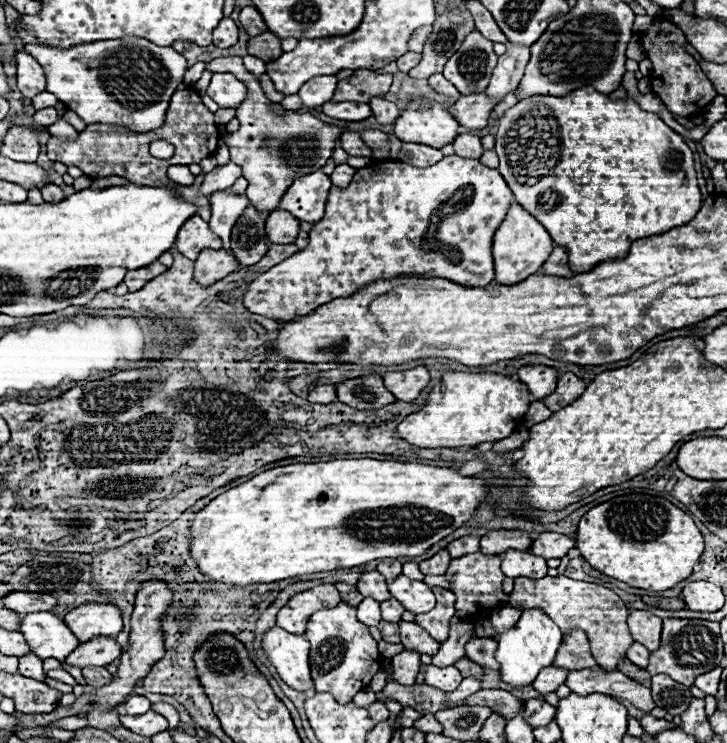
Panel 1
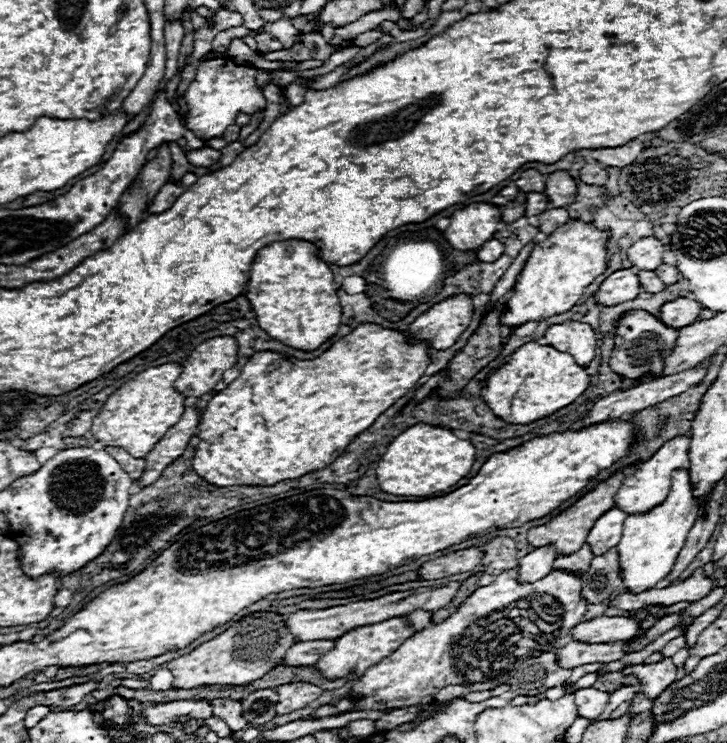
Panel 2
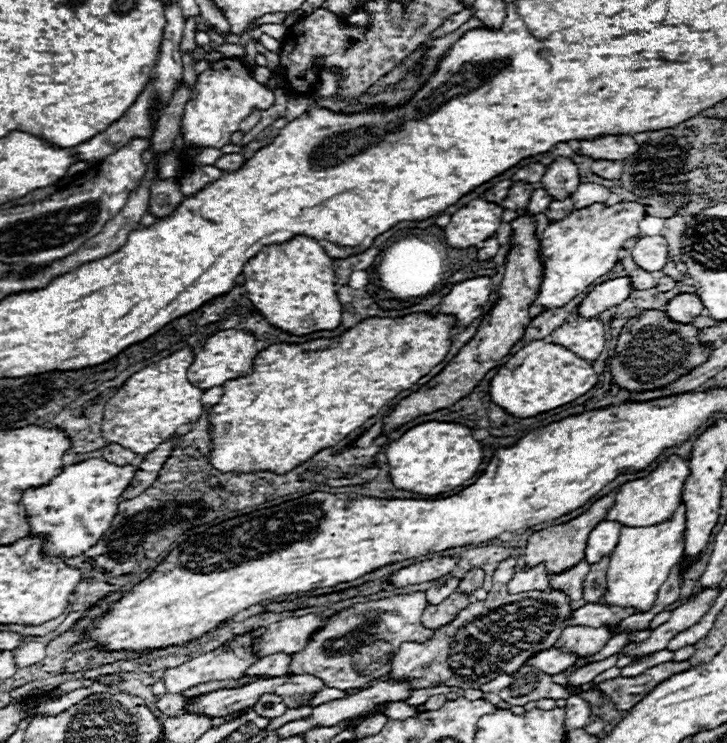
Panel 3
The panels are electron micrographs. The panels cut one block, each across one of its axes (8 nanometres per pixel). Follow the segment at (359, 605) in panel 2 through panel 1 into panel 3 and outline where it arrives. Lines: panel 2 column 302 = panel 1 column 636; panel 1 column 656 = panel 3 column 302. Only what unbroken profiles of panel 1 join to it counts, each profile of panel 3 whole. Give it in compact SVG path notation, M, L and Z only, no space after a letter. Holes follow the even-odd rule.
M326 610L326 614L306 614L302 618L286 618L280 622L270 624L262 630L260 638L254 638L252 652L258 658L270 656L270 654L294 654L306 646L306 640L310 640L310 634L322 626L322 622L332 614L332 610Z

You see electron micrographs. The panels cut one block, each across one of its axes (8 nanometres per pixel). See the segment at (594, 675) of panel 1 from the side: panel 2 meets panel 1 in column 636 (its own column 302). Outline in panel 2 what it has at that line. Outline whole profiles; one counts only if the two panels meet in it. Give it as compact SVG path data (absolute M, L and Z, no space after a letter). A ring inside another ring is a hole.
M306 682L284 684L278 686L276 690L278 690L278 714L288 714L298 708L304 708L322 694L322 688Z

